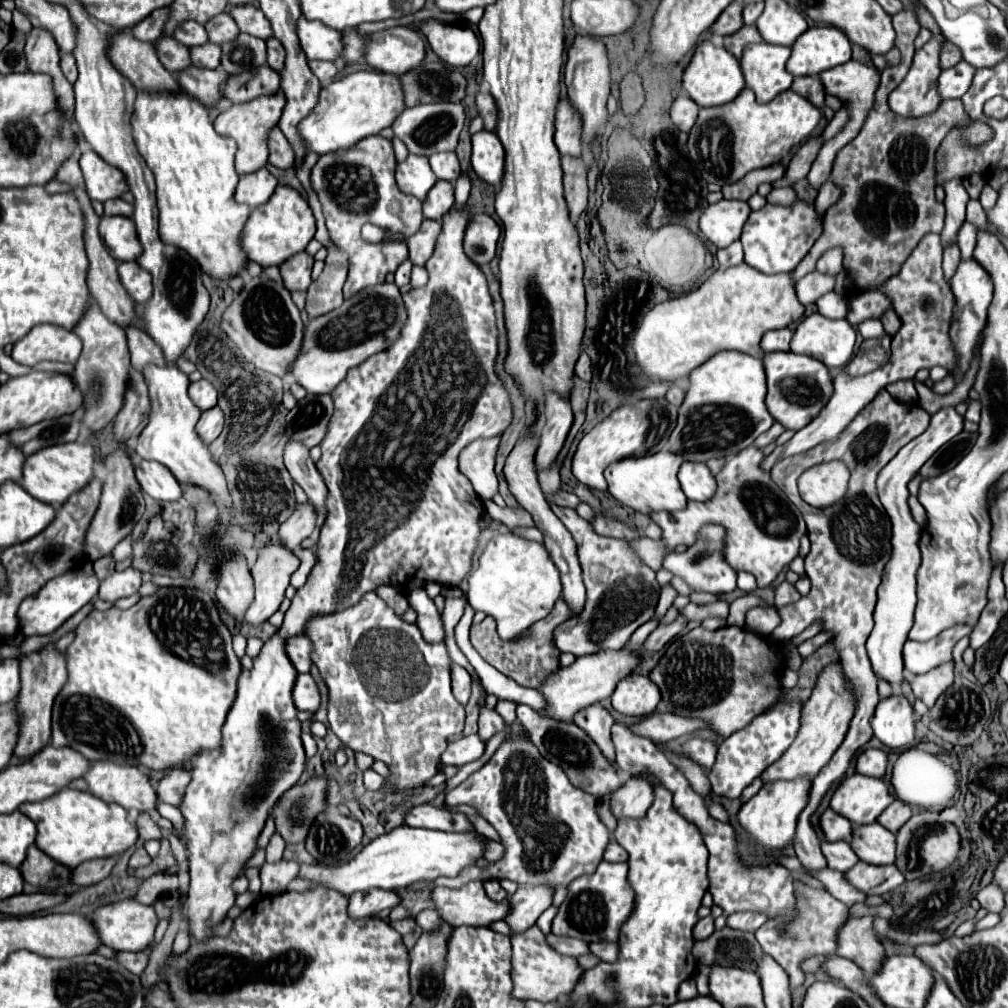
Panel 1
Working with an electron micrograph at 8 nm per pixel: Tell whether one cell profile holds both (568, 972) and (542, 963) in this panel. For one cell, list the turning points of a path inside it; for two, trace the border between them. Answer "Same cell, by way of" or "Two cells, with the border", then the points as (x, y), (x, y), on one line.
Same cell, by way of (555, 967)

